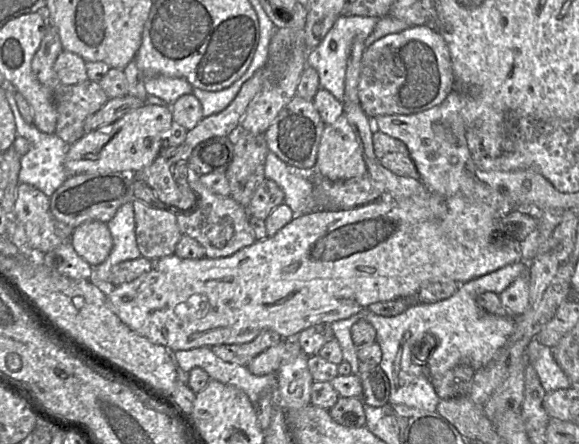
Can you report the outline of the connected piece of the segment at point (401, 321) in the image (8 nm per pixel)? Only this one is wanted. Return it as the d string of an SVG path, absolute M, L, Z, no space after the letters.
M529 262L506 265L461 284L457 292L448 299L431 304L412 303L397 316L384 317L364 310L348 319L331 323L334 337L342 350L343 360L347 361L351 368L359 368L360 361L357 347L352 340L351 327L359 320L369 322L376 330L376 342L382 350L379 365L390 382L389 403L436 411L440 401L436 393L438 381L458 365L468 365L475 371L487 365L513 332L514 318L488 313L478 305L477 297L484 292L501 294L516 278L524 274L528 267Z

